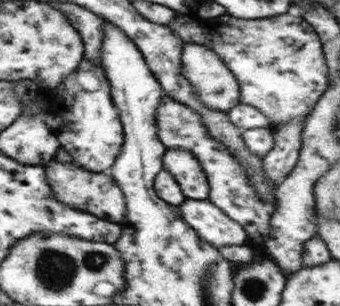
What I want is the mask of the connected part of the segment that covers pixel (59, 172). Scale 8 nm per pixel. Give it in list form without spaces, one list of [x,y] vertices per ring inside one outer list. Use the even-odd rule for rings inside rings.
[[[55,160],[47,162],[44,167],[51,186],[51,194],[58,202],[84,212],[92,212],[98,218],[110,220],[110,222],[120,222],[125,218],[124,212],[127,210],[124,206],[125,200],[122,198],[123,192],[120,192],[120,187],[109,172],[86,172],[72,162],[56,162]]]

